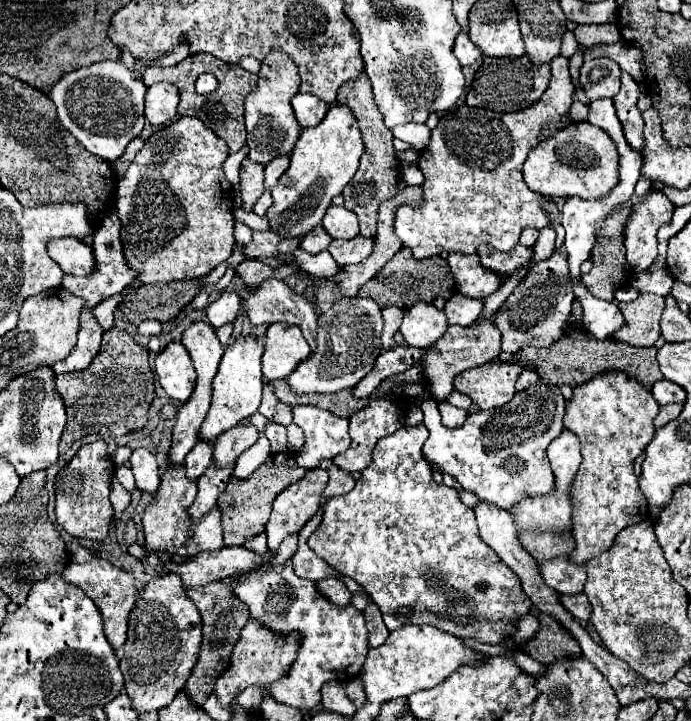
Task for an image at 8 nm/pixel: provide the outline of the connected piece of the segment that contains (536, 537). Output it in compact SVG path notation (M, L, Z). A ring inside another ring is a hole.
M520 534L520 542L534 558L554 558L556 554L570 554L574 550L570 534Z

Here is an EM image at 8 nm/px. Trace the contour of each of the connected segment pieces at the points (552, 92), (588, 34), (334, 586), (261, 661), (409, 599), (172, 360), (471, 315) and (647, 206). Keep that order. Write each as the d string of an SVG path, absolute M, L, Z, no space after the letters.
M556 56L552 60L552 78L548 90L542 94L536 106L530 106L522 112L512 114L498 114L484 108L472 108L468 104L456 106L446 116L440 118L438 126L432 130L430 144L420 152L420 170L426 178L422 184L424 190L424 204L420 208L406 208L402 206L396 214L394 228L398 238L406 248L412 250L414 258L430 258L440 252L460 252L460 254L474 254L482 242L492 244L496 250L508 252L516 246L520 232L528 226L544 228L550 226L550 220L558 216L558 208L554 202L548 202L542 194L532 192L526 182L522 180L522 164L528 152L538 146L538 136L542 128L558 130L560 118L570 110L574 102L574 86L568 72L568 58Z
M614 24L578 26L574 30L574 36L586 48L590 48L594 44L614 44L614 42L620 42L620 32L618 32L618 28Z
M326 578L326 580L320 580L316 582L318 584L318 590L330 598L330 602L334 602L336 606L348 606L350 604L350 590L344 586L344 582L340 578Z
M248 622L246 628L242 630L240 642L234 646L230 666L216 680L214 690L216 690L218 698L224 704L228 704L228 702L232 702L232 698L236 694L240 694L240 690L244 690L252 684L268 684L276 678L282 678L288 672L288 664L292 664L296 660L298 642L300 642L298 634L280 636L280 634L272 634L270 630L264 630L264 626L256 626L256 622Z
M418 424L416 428L408 428L408 426L402 426L398 432L394 432L392 436L386 436L382 438L376 448L374 448L374 454L372 454L372 464L362 472L362 478L356 482L356 488L352 492L348 492L346 496L336 496L336 498L330 498L324 506L324 518L322 518L322 524L310 534L308 538L308 546L314 550L316 556L320 556L330 568L334 568L338 574L342 576L350 576L354 578L366 592L368 596L372 598L372 602L380 608L382 612L382 618L384 618L384 624L388 630L396 630L400 626L406 626L406 624L430 624L430 626L436 626L440 630L446 630L450 632L452 636L458 636L458 638L474 638L478 642L486 642L486 644L500 644L512 630L514 630L514 618L516 616L522 616L522 614L528 614L532 610L532 602L530 598L524 594L522 590L522 584L520 584L520 578L496 556L496 552L480 540L478 536L478 526L476 526L476 518L472 514L472 508L464 506L458 498L458 490L454 488L448 488L444 484L434 484L432 480L432 468L428 466L428 462L424 462L420 450L424 446L428 438L428 430L424 424Z
M170 342L154 360L156 372L160 376L160 386L164 392L178 400L186 402L196 384L196 370L192 366L190 354L182 342Z
M456 292L444 308L444 314L448 316L448 324L458 324L458 326L472 326L480 312L484 308L484 302L480 298L468 298L460 292Z
M650 190L648 196L642 202L636 202L632 206L632 214L624 226L624 248L626 248L626 262L634 272L644 272L656 258L656 232L664 222L670 222L674 212L672 202L660 192L660 190Z

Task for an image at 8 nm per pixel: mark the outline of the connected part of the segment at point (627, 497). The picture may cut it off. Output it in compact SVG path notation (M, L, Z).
M620 370L598 374L592 380L584 382L582 386L576 386L572 400L566 402L564 428L576 434L582 444L582 464L572 486L574 540L576 540L576 550L574 550L576 556L572 558L574 562L586 562L590 558L604 554L606 550L612 548L618 532L622 532L626 526L638 524L648 518L648 502L638 486L638 478L634 476L634 460L652 442L656 434L654 418L658 412L660 404L652 398L652 394L634 376L628 376Z

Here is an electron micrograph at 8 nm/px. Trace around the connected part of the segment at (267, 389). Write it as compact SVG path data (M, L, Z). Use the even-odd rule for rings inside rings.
M264 384L264 398L262 398L262 404L260 404L258 412L264 414L270 422L276 422L276 424L282 424L282 426L292 424L292 408L282 404L272 394L272 386L270 384Z

